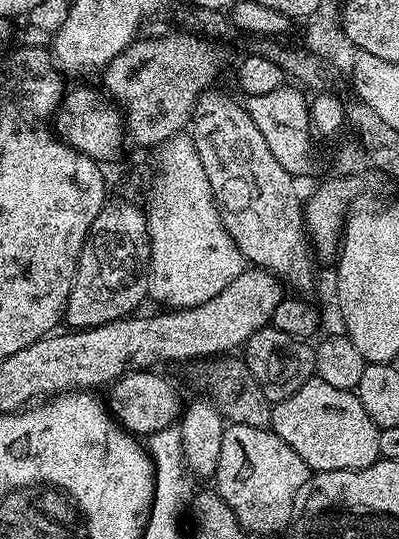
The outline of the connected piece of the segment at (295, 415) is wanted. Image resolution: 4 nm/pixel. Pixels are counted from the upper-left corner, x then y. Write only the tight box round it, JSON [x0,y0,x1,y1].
[271,378,380,473]

